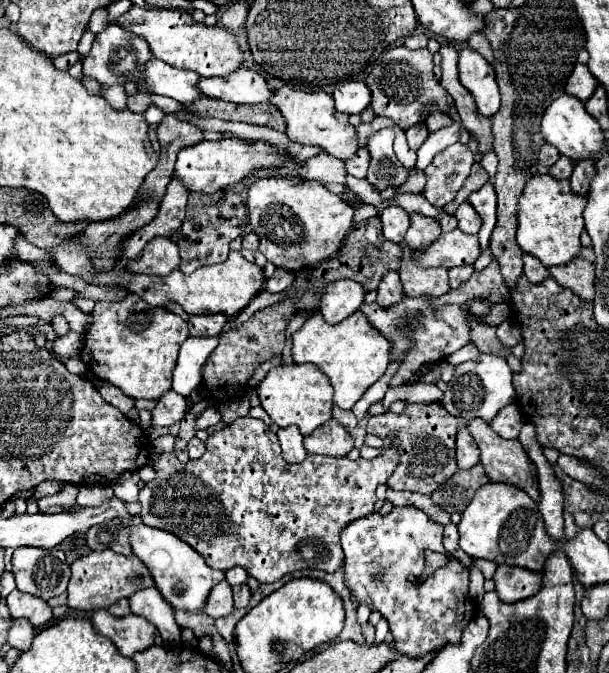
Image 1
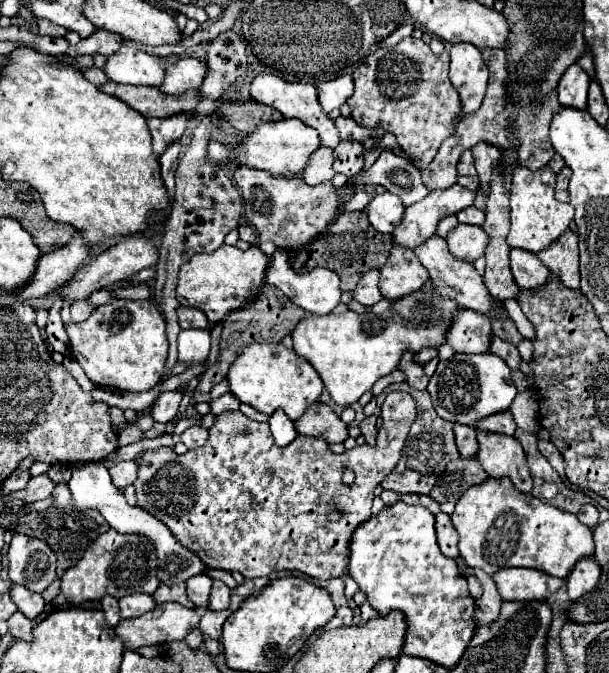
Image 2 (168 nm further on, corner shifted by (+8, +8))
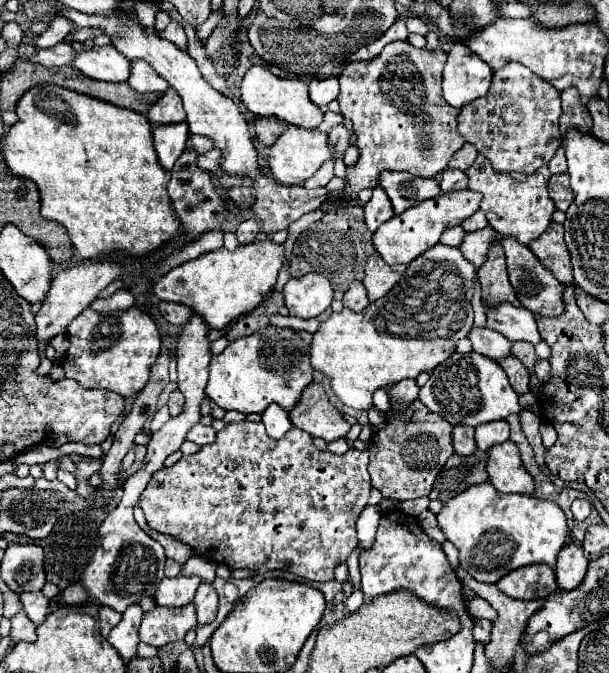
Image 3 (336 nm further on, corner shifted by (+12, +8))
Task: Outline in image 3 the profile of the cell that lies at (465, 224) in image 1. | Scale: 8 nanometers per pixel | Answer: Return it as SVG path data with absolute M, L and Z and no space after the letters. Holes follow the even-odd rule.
M478 210L476 214L472 214L468 220L464 220L464 230L466 232L476 232L476 230L482 230L482 228L486 228L488 226L488 220L486 220L486 216L484 216L484 212L482 210Z

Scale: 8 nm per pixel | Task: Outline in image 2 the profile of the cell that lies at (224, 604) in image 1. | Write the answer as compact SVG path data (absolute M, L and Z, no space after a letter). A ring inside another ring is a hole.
M206 574L192 576L186 582L186 588L188 588L188 598L196 606L200 606L200 608L208 606L208 602L210 602L210 590L212 590L212 578L210 576L206 576Z

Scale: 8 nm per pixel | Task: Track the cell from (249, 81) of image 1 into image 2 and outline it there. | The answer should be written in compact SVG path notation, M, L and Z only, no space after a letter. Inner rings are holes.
M180 58L180 64L168 72L168 84L160 88L168 94L184 94L186 90L200 90L208 76L208 66L198 58Z

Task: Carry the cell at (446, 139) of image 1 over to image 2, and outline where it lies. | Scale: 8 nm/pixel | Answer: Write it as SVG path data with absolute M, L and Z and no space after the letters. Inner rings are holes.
M460 42L450 48L450 80L460 94L462 118L466 118L482 106L488 84L488 68L476 46Z

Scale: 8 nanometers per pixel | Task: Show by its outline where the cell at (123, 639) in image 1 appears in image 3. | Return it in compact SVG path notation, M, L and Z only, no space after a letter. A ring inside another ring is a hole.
M192 604L180 608L156 606L152 612L146 612L142 618L140 640L160 648L172 640L182 640L186 632L196 624L198 624L196 610Z

